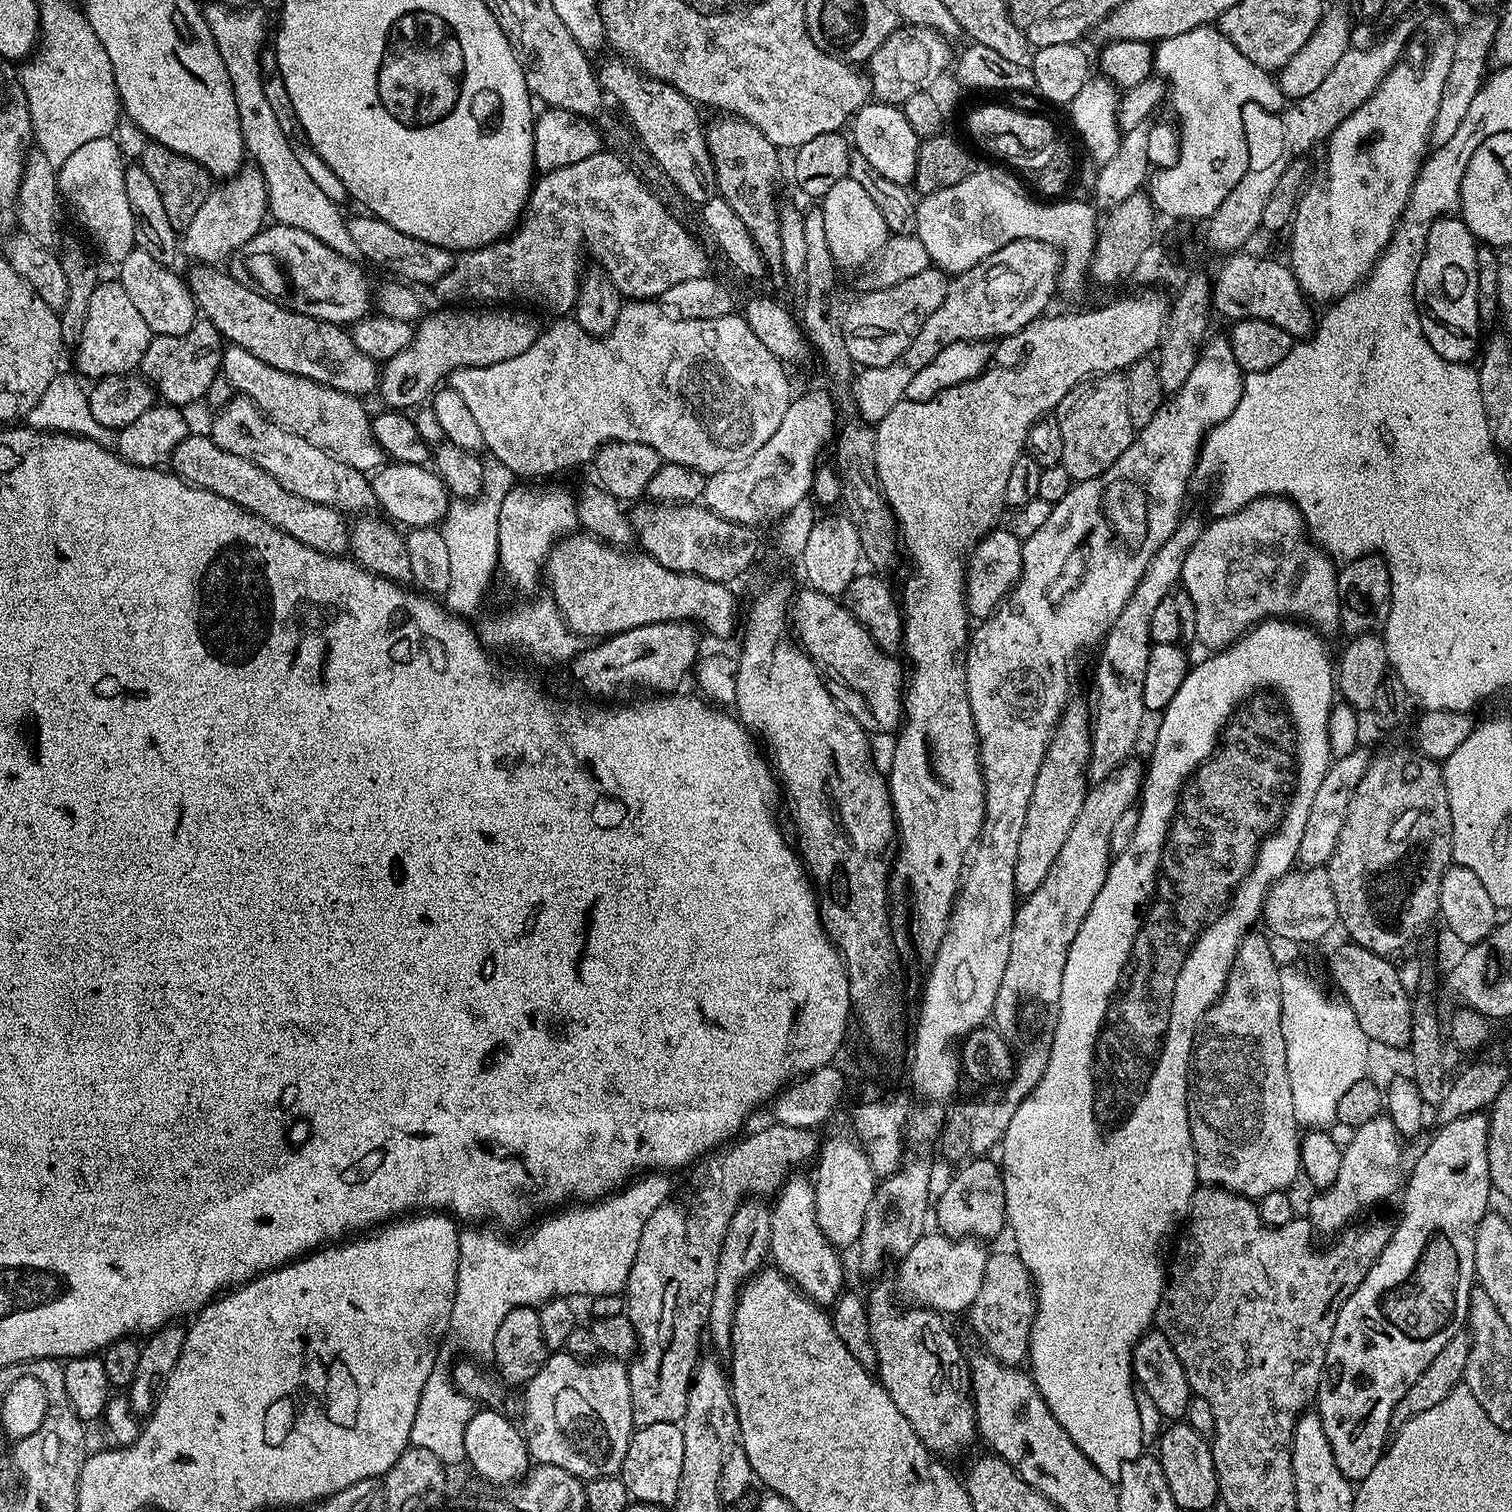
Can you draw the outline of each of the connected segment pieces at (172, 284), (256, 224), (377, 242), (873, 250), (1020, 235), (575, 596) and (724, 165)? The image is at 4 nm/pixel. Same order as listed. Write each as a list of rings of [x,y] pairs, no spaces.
[[[135,247],[126,258],[119,261],[118,279],[120,285],[130,294],[134,307],[142,314],[146,326],[155,335],[184,335],[192,329],[198,312],[194,307],[191,291],[180,276],[172,273],[173,269],[162,262],[154,262],[146,250]]]
[[[241,171],[237,178],[225,181],[208,194],[198,213],[181,239],[185,254],[206,266],[216,266],[228,259],[235,251],[241,251],[265,225],[268,211],[268,192],[263,177],[258,172]]]
[[[371,214],[351,217],[348,220],[350,238],[354,238],[357,253],[365,256],[372,264],[378,267],[388,267],[393,277],[407,282],[412,286],[428,284],[434,286],[438,278],[442,278],[452,268],[453,253],[442,246],[434,246],[430,242],[422,242],[422,238],[410,238],[410,234],[402,234],[402,230],[394,230],[390,222],[382,222]]]
[[[849,178],[830,186],[830,190],[826,190],[822,197],[822,207],[826,218],[826,242],[837,269],[860,270],[880,255],[890,235],[886,218],[882,218],[878,206],[874,206],[874,201],[870,199],[870,194],[866,194],[858,182]]]
[[[977,167],[955,186],[946,186],[929,196],[919,197],[914,234],[922,246],[926,246],[929,261],[945,274],[959,274],[970,270],[970,266],[978,266],[982,258],[1002,250],[1002,246],[1015,240],[1046,242],[1059,248],[1062,257],[1059,291],[1068,296],[1078,295],[1084,283],[1090,280],[1092,252],[1096,248],[1098,231],[1097,209],[1084,200],[1060,198],[1055,202],[1045,202],[1035,195],[1028,196],[1029,189],[1009,172],[1000,168]]]
[[[576,534],[571,538],[561,539],[552,547],[546,565],[547,579],[548,576],[552,579],[550,596],[555,600],[560,616],[566,621],[570,631],[576,632],[578,636],[607,638],[647,624],[677,622],[691,622],[701,629],[704,627],[712,636],[728,636],[735,628],[737,631],[736,596],[728,584],[666,570],[666,566],[662,566],[654,557],[647,554],[627,556],[624,552],[627,551],[601,542],[591,534]]]
[[[731,114],[717,115],[717,120],[707,121],[704,129],[706,146],[714,162],[716,191],[734,209],[734,214],[742,218],[750,238],[758,246],[765,265],[780,266],[782,260],[782,241],[779,237],[778,205],[776,206],[776,179],[780,176],[781,153],[750,122]]]

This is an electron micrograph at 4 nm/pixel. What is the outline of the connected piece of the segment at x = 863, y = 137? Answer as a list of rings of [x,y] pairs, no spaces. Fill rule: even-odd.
[[[869,102],[861,106],[850,121],[850,140],[854,145],[855,151],[862,154],[862,158],[866,158],[866,162],[870,162],[870,166],[874,166],[874,170],[878,170],[878,174],[882,174],[882,178],[890,178],[890,182],[898,182],[905,186],[912,184],[914,178],[914,170],[918,162],[918,150],[920,149],[921,137],[914,134],[914,129],[910,127],[910,122],[906,122],[906,114],[903,107],[895,104],[885,104],[883,102]]]

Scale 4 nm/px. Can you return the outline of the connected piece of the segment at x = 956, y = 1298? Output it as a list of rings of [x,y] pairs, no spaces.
[[[943,1234],[935,1235],[920,1236],[899,1261],[900,1274],[896,1280],[900,1283],[900,1292],[913,1305],[930,1308],[934,1312],[967,1313],[982,1288],[982,1274],[986,1274],[989,1249],[984,1249],[987,1247],[975,1238],[952,1240]]]

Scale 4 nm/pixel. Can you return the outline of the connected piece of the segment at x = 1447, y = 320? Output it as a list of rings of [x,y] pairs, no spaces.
[[[1447,216],[1431,224],[1427,235],[1427,248],[1423,252],[1422,263],[1415,278],[1415,304],[1419,311],[1423,333],[1434,347],[1435,353],[1445,361],[1455,364],[1471,363],[1480,348],[1478,334],[1482,331],[1477,302],[1477,247],[1478,242],[1463,219]]]

